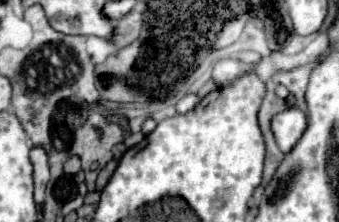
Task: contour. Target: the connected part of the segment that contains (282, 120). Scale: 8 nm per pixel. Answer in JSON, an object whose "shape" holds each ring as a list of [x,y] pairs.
{"shape":[[[290,106],[272,118],[270,128],[274,132],[278,148],[282,152],[290,152],[290,146],[298,142],[298,134],[302,134],[306,128],[306,114],[298,106]]]}

